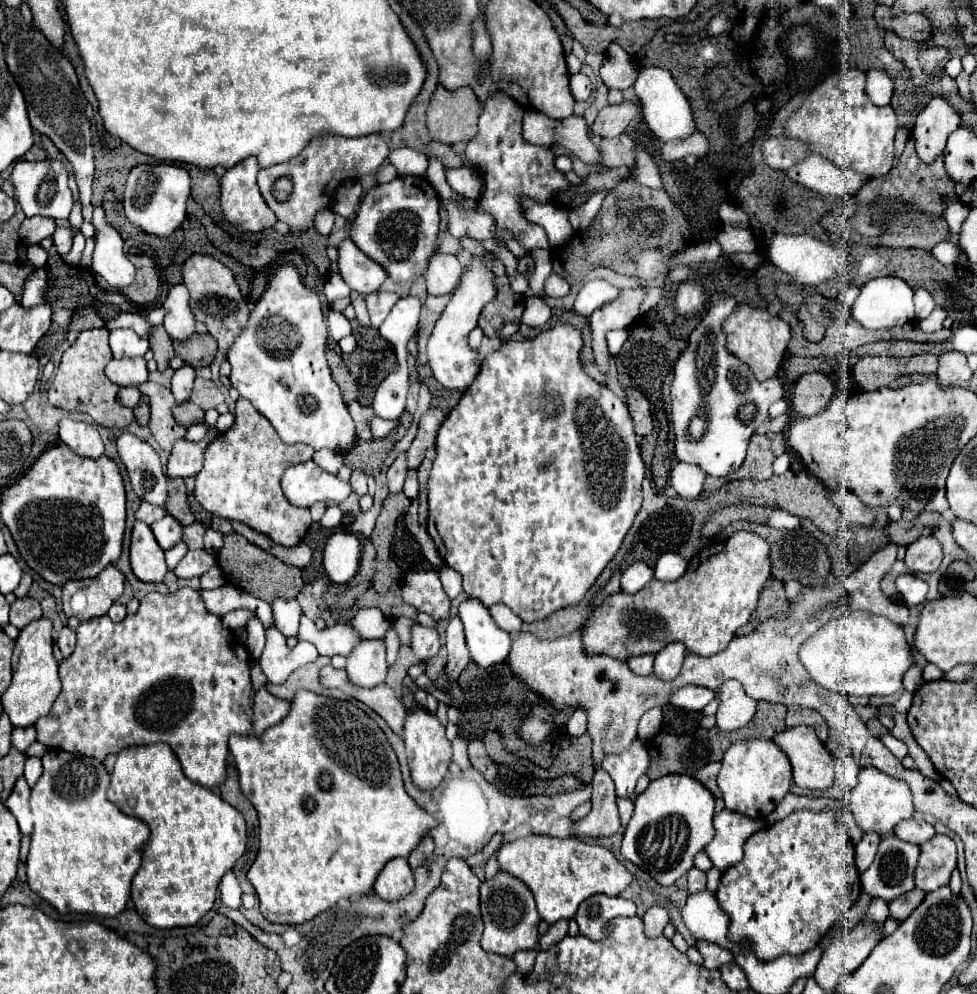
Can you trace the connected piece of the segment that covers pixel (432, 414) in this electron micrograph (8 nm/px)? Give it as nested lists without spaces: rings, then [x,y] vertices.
[[[430,408],[428,412],[422,414],[420,424],[418,424],[418,434],[416,434],[412,446],[408,448],[408,466],[412,466],[412,468],[420,466],[426,448],[436,444],[436,436],[438,436],[438,430],[444,420],[446,420],[446,414],[440,408]]]

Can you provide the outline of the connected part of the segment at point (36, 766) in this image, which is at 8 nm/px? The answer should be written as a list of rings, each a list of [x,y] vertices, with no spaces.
[[[28,758],[28,760],[26,760],[26,772],[24,772],[26,782],[28,782],[30,786],[34,786],[36,780],[40,778],[40,774],[42,774],[42,762]]]

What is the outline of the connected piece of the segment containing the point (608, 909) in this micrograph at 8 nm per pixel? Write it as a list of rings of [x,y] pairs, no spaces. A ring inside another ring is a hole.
[[[596,894],[584,900],[578,908],[578,926],[580,934],[598,940],[604,938],[602,928],[606,922],[618,918],[618,916],[636,916],[636,904],[632,900],[626,900],[622,896],[606,896]]]

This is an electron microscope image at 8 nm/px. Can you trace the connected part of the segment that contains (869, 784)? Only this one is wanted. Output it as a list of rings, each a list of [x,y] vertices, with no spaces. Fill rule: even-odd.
[[[864,766],[858,774],[858,786],[844,798],[846,808],[854,812],[856,824],[864,832],[894,832],[894,826],[900,820],[912,818],[914,806],[912,806],[912,792],[910,788],[896,778],[890,778],[882,770],[876,770],[872,766]]]

